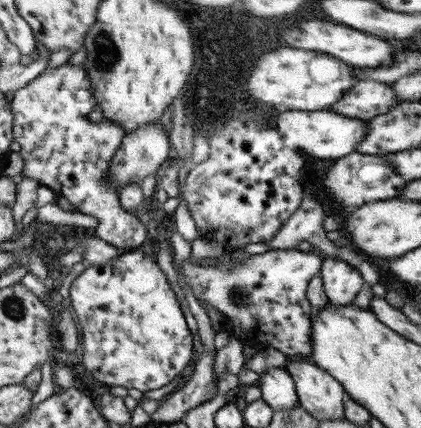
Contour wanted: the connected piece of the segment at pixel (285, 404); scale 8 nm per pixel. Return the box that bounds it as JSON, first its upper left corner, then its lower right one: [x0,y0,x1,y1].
[260,366,300,412]

